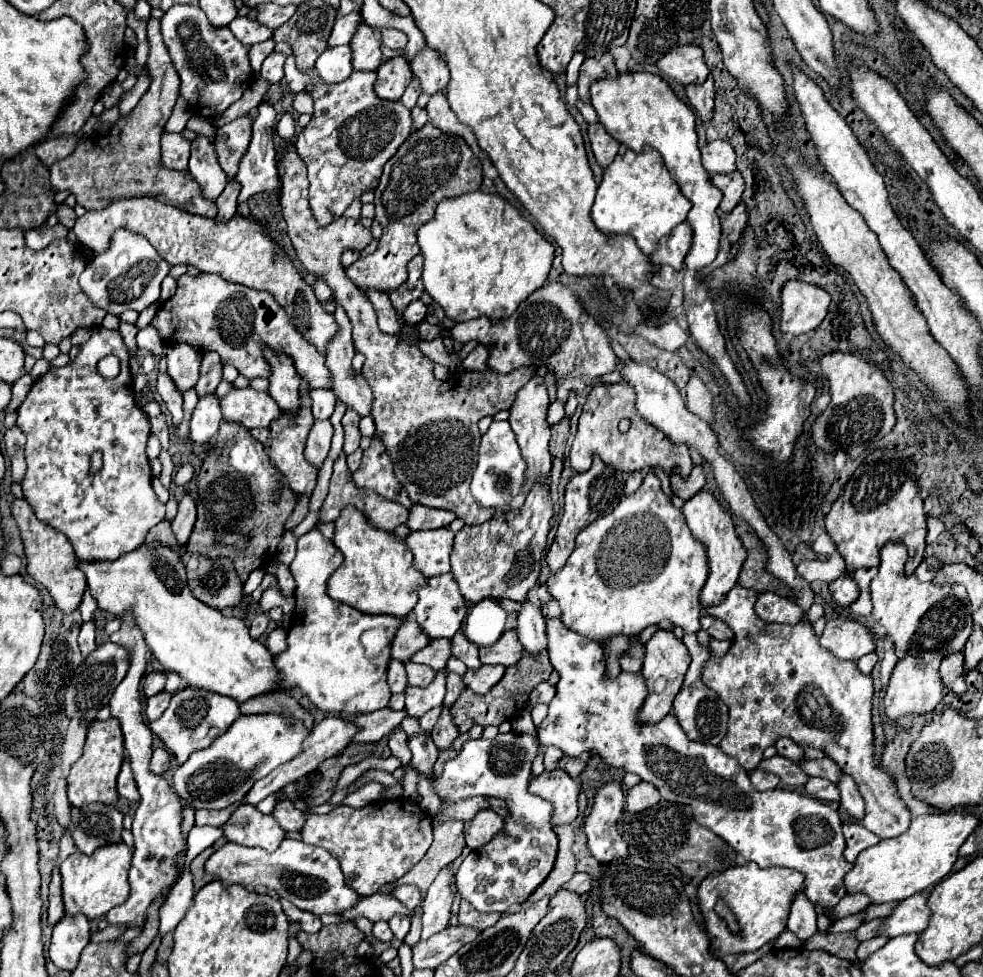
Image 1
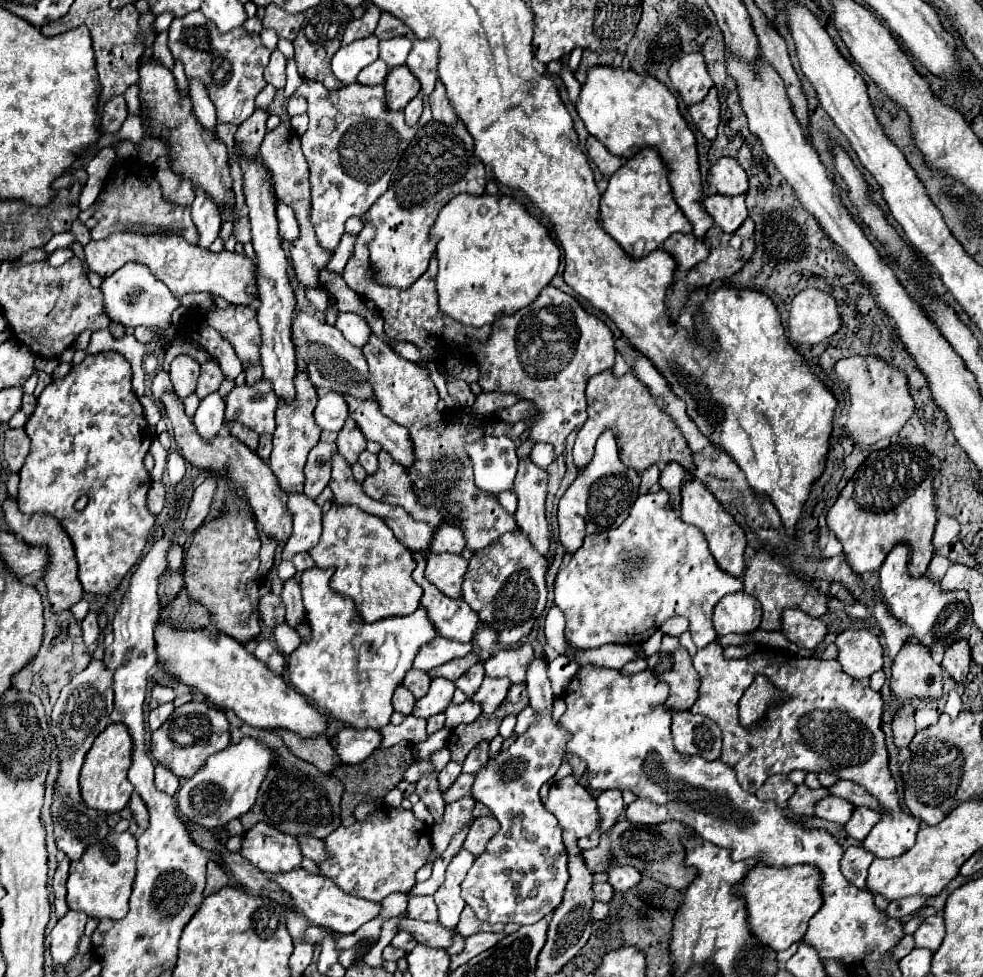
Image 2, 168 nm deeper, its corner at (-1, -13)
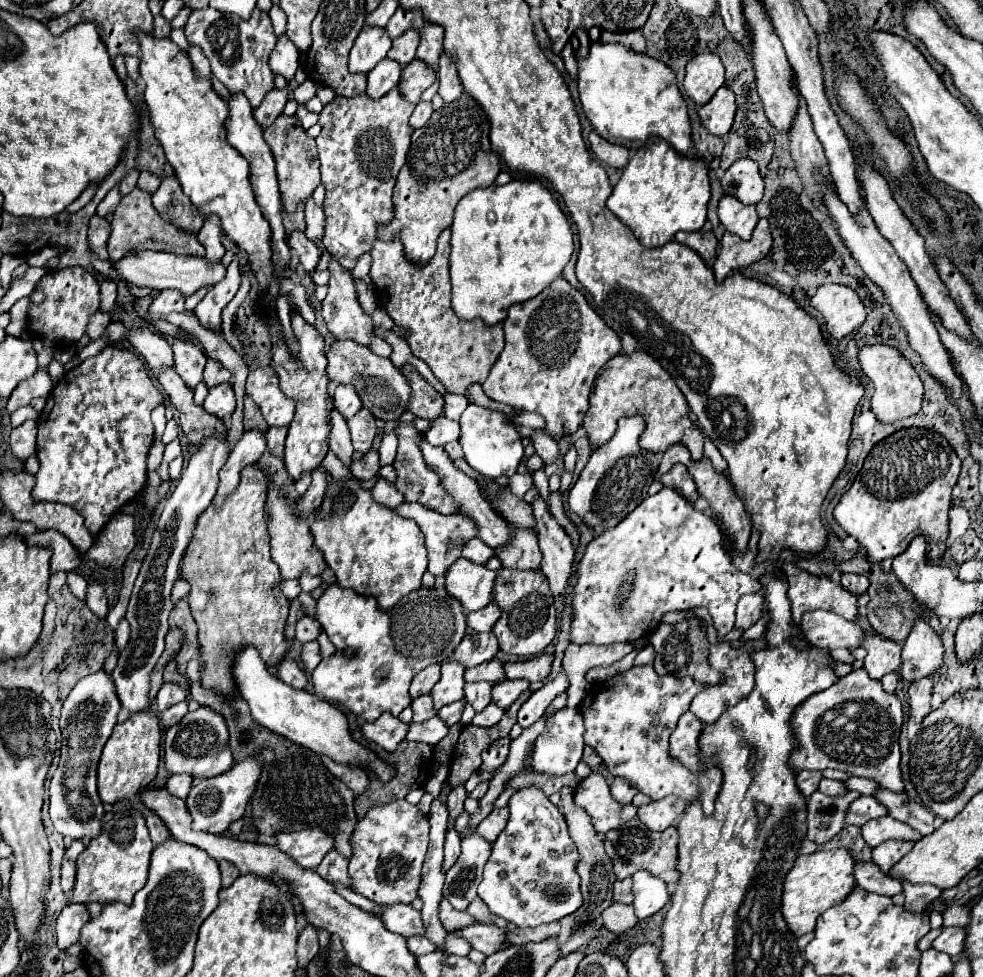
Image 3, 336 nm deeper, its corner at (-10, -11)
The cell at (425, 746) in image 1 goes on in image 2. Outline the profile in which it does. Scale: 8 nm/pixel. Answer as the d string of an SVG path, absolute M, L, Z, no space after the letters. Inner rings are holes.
M426 771L418 783L416 783L416 793L420 797L420 801L430 809L430 813L434 815L436 821L442 819L444 813L444 801L442 801L442 793L438 789L438 771Z

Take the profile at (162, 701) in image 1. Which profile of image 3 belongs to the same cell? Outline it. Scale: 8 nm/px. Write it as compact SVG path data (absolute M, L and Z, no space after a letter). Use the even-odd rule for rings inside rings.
M181 701L181 703L165 709L165 711L161 713L161 723L163 723L163 727L169 729L169 727L175 725L177 721L181 721L181 719L185 717L185 713L187 713L187 701Z

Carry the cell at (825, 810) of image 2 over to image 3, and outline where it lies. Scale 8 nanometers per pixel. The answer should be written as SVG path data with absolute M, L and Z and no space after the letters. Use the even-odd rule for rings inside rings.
M859 797L857 801L853 801L853 805L847 811L847 825L863 827L867 821L879 819L885 815L887 815L885 805L881 805L875 797Z

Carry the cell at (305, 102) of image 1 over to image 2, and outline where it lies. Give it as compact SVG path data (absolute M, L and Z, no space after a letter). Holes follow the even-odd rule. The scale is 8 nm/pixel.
M292 97L292 99L288 101L288 115L290 115L290 117L304 115L306 109L308 109L308 105L306 105L306 99L304 99L304 97Z

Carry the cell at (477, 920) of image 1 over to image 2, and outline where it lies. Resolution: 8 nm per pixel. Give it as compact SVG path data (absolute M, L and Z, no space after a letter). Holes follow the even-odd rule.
M464 907L464 911L462 911L462 915L460 915L460 923L458 923L456 931L458 931L462 937L470 937L470 935L474 935L474 933L482 933L482 931L500 933L500 931L504 931L504 925L500 925L500 923L490 925L490 923L478 921L478 919L476 919L476 915L472 913L472 909Z

